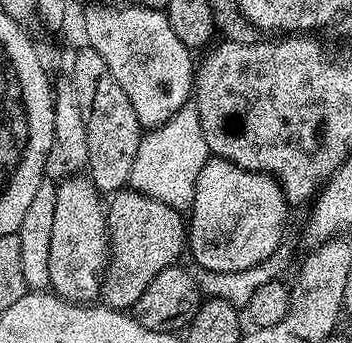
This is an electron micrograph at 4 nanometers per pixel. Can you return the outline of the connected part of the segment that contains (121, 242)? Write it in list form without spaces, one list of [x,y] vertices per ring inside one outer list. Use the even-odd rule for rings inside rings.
[[[126,187],[119,193],[112,194],[107,205],[107,232],[109,234],[109,263],[101,282],[100,300],[110,309],[122,311],[132,310],[133,304],[151,287],[151,279],[159,275],[159,271],[174,268],[178,264],[177,256],[187,247],[187,221],[182,210],[173,209],[159,199]]]

